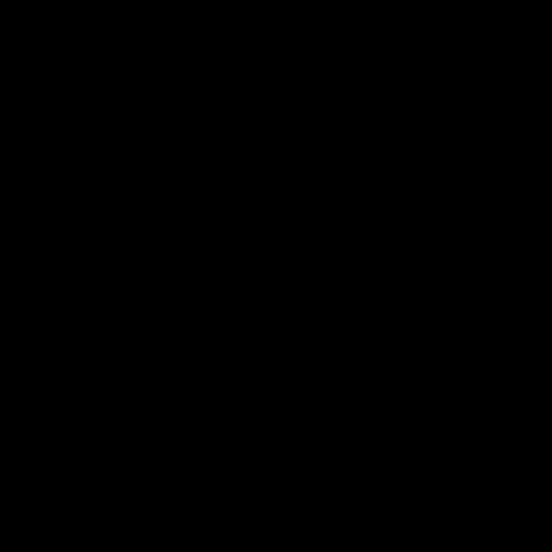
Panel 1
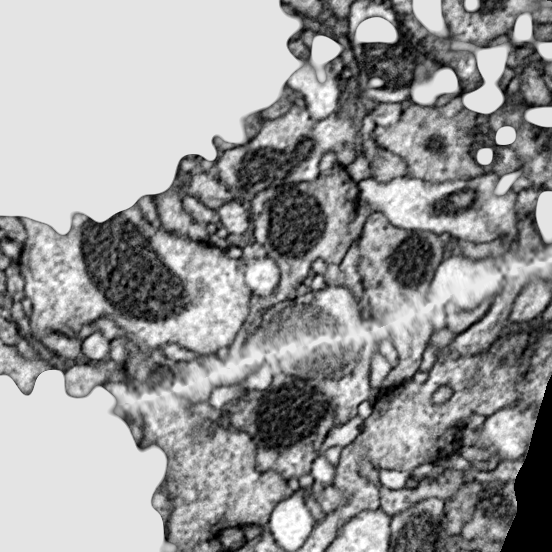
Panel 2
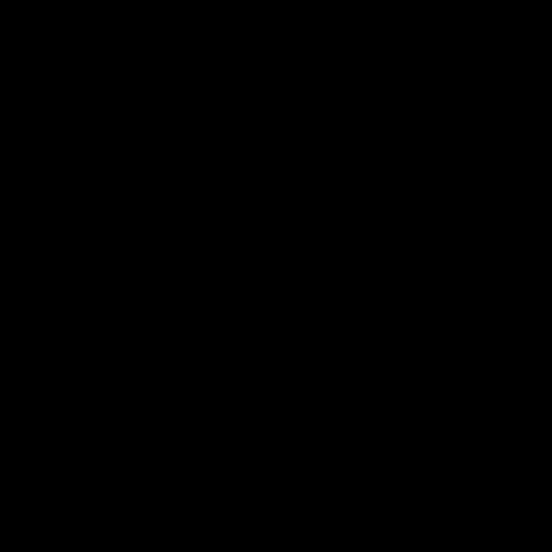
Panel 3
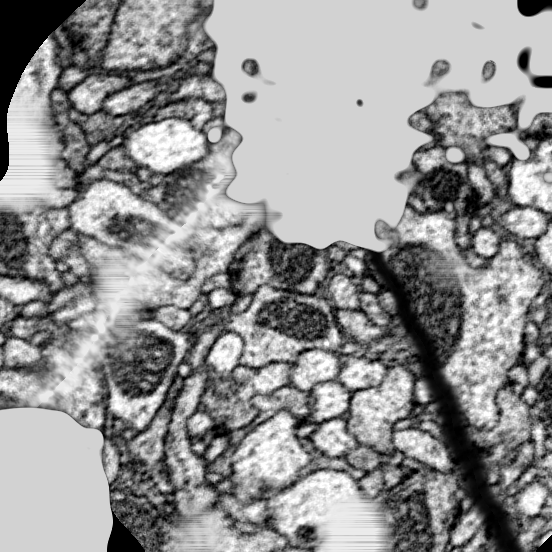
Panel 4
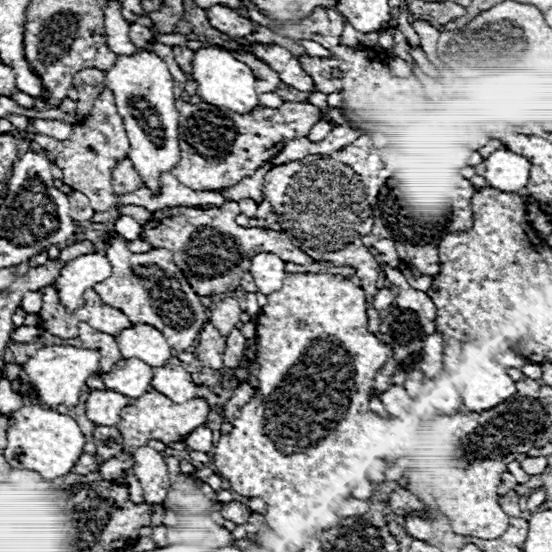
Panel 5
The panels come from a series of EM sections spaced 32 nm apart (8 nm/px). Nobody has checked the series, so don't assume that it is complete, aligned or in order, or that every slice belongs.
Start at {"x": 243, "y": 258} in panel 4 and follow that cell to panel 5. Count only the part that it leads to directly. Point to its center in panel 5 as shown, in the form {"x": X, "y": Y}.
{"x": 213, "y": 253}

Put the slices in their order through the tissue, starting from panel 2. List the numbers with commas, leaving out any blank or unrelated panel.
2, 5, 4

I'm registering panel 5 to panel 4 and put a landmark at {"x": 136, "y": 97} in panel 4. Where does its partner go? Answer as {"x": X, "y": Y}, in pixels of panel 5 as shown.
{"x": 238, "y": 27}

